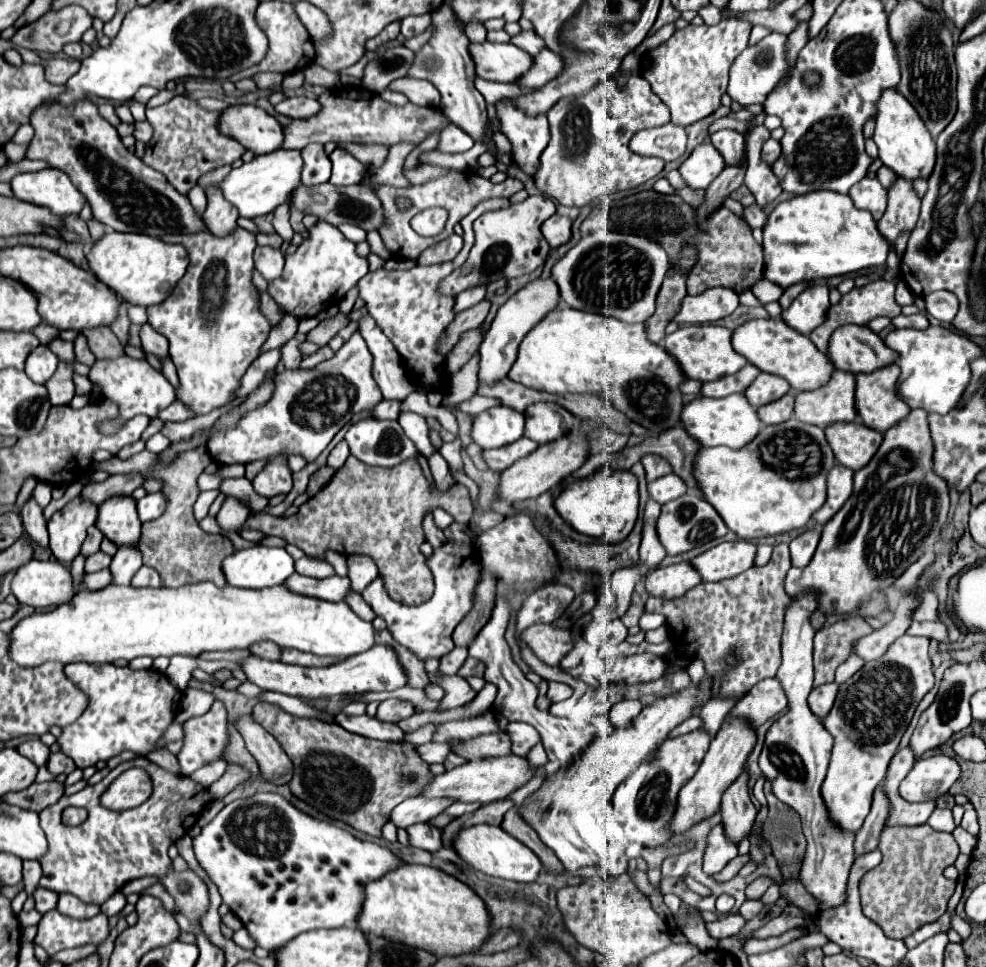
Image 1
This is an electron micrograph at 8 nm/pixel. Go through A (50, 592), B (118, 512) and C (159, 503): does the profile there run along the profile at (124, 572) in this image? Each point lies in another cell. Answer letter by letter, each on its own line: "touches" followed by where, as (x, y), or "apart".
A: apart
B: touches (128, 546)
C: apart

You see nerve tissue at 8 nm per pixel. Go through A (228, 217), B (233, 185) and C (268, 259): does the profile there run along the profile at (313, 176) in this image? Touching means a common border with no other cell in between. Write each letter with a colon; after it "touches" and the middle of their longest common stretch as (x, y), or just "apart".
A: apart
B: touches (302, 165)
C: apart

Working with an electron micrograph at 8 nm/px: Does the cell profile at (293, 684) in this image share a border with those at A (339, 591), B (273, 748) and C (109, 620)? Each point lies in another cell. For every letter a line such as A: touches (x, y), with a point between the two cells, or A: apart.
A: apart
B: apart
C: touches (356, 654)

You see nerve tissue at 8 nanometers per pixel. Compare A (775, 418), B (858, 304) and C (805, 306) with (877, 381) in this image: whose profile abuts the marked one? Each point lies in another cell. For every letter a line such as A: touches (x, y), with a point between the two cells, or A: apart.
A: apart
B: apart
C: apart

